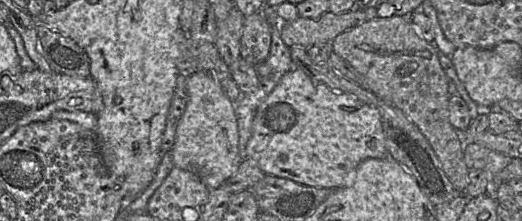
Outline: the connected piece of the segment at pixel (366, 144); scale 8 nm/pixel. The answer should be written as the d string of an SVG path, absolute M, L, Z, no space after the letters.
M302 69L286 73L260 105L253 121L247 157L255 160L265 174L291 179L316 188L339 188L352 185L358 165L365 159L388 156L378 109L353 94L337 94L325 83L314 81Z

